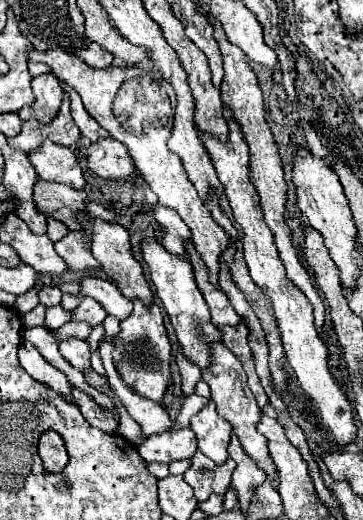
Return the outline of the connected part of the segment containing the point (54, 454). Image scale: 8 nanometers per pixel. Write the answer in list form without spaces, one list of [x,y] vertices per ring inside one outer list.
[[[48,429],[42,437],[40,437],[40,445],[38,445],[38,453],[42,457],[42,463],[48,471],[58,473],[66,467],[68,463],[68,453],[64,447],[64,439],[58,435],[58,431]]]

